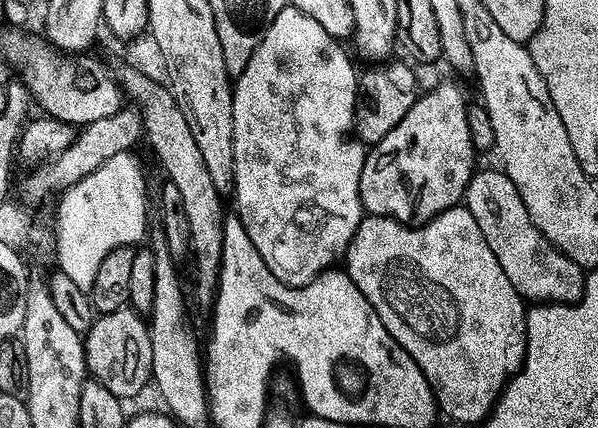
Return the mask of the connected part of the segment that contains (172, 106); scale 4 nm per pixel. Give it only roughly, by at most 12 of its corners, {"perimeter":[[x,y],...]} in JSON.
{"perimeter":[[126,67],[145,144],[183,199],[198,260],[194,297],[213,310],[224,197],[169,88]]}

